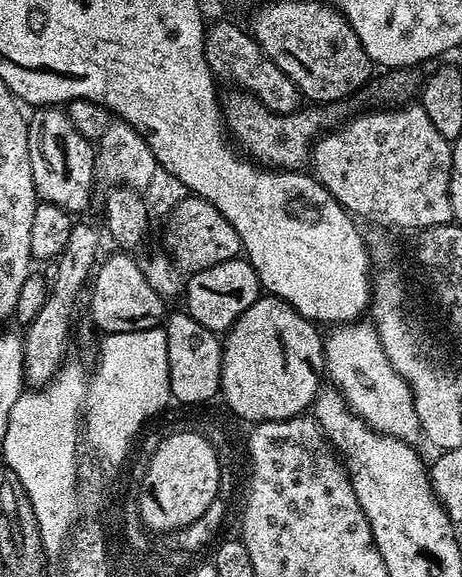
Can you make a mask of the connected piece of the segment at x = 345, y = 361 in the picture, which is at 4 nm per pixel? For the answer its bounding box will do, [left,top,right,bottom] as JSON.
[324,322,420,442]

